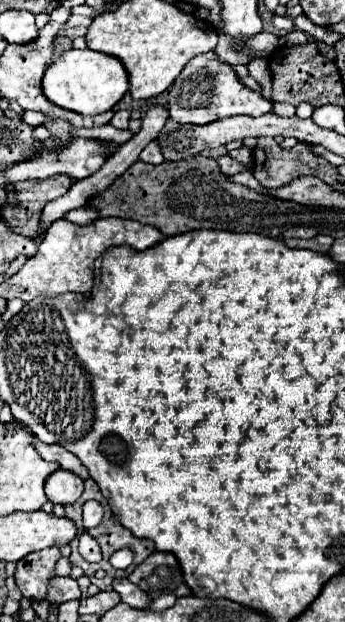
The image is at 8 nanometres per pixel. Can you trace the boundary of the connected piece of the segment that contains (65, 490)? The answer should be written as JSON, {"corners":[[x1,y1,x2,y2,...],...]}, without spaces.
{"corners":[[57,469,47,477,45,493,51,503,61,503,61,505,75,503,83,493,83,479,79,475,73,475,71,471]]}

